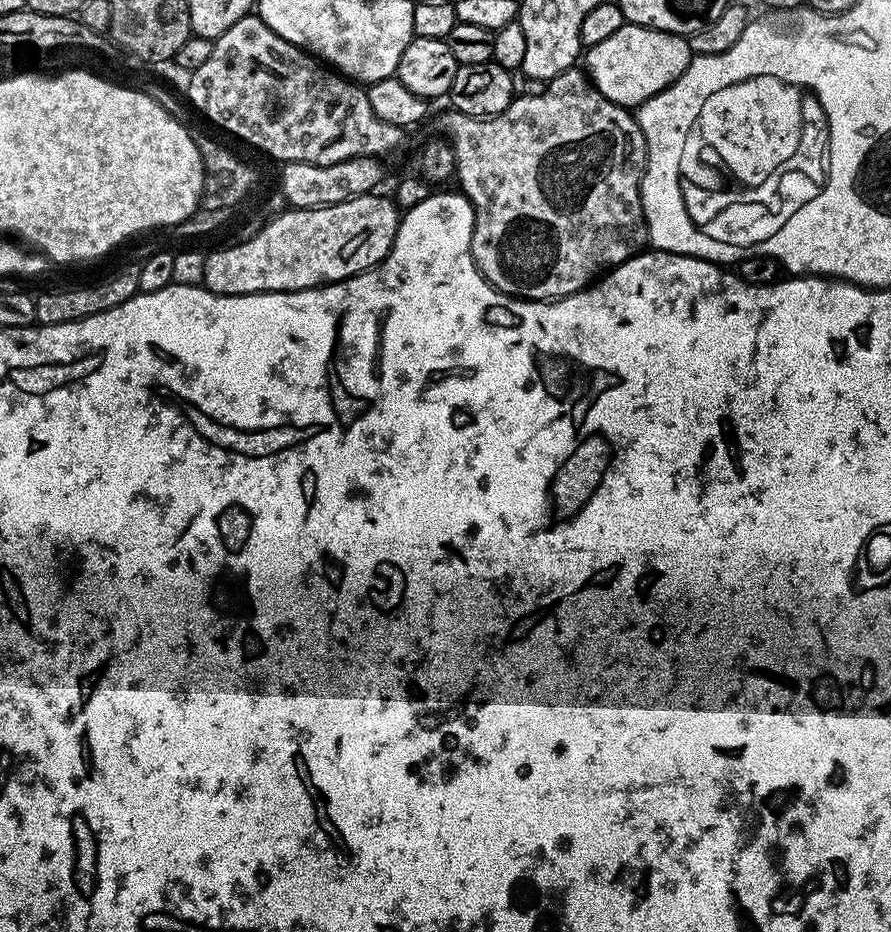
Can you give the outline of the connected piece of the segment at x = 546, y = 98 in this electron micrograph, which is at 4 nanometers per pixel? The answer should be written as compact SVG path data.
M579 67L568 68L543 85L541 92L533 96L517 95L506 110L497 116L481 118L467 116L455 110L447 110L440 116L440 128L452 143L456 159L455 179L460 180L459 191L472 203L474 210L474 234L472 235L472 257L476 271L489 280L492 287L508 296L525 300L555 300L561 296L572 296L587 288L601 274L607 273L617 264L625 264L632 256L645 251L648 239L648 223L644 217L644 207L640 197L640 183L644 180L644 170L648 162L648 147L635 115L625 105L607 100L596 85Z

